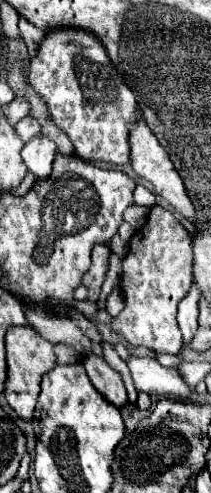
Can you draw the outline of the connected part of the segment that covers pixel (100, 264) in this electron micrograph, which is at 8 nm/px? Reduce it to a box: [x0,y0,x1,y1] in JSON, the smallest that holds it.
[83,244,109,300]

